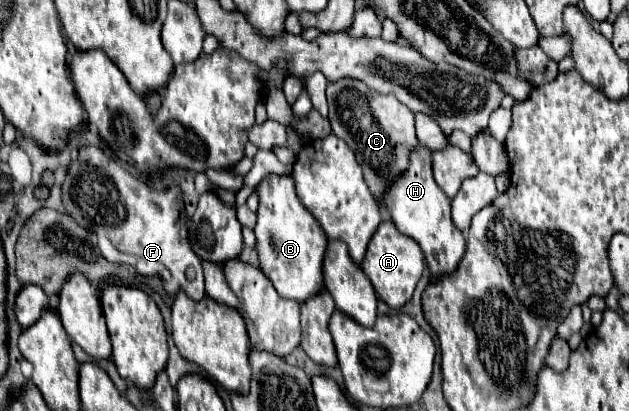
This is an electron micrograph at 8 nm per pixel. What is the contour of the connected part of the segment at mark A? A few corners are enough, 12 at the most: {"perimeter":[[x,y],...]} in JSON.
{"perimeter":[[382,222],[362,270],[380,300],[402,308],[424,272],[410,236]]}

